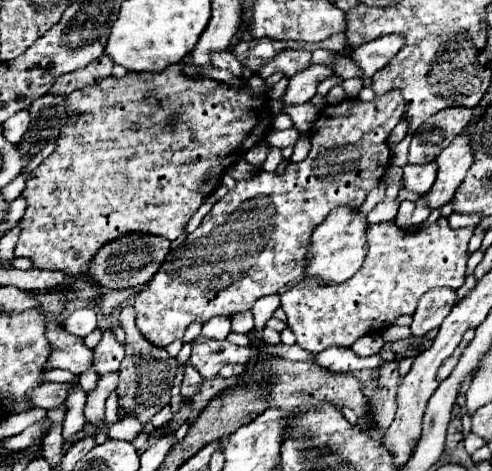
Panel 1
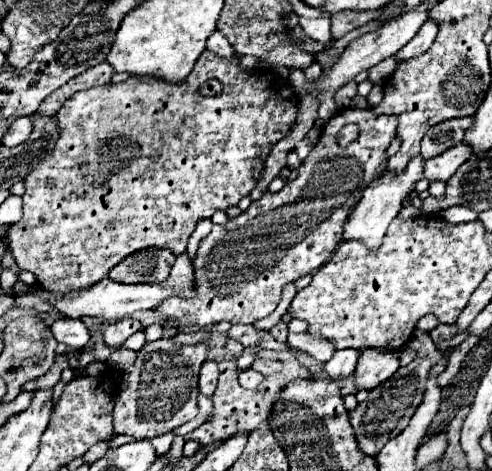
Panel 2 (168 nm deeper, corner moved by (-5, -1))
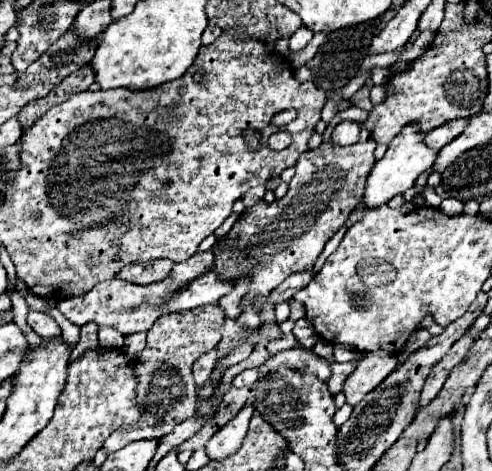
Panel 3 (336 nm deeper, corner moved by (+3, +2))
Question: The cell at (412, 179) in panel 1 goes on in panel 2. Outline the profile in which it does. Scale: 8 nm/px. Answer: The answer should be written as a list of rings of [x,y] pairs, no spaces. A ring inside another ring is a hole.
[[[458,143],[456,147],[444,151],[442,155],[438,157],[432,157],[426,161],[426,167],[424,167],[424,177],[428,181],[448,181],[456,169],[468,161],[468,157],[474,153],[474,149],[468,145],[468,143]]]

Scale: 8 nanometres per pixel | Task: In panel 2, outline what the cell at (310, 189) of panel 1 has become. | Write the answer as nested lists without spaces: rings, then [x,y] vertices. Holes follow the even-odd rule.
[[[370,109],[338,111],[336,117],[330,119],[322,129],[324,133],[318,145],[302,161],[298,169],[298,177],[290,181],[290,185],[286,185],[276,195],[266,191],[262,199],[252,201],[248,211],[244,211],[236,219],[230,219],[222,227],[214,225],[212,233],[206,239],[202,239],[200,249],[192,261],[196,273],[196,295],[192,299],[168,299],[154,313],[162,315],[168,321],[180,323],[180,327],[184,329],[194,329],[194,331],[216,325],[220,321],[252,325],[254,321],[264,319],[268,313],[272,313],[280,301],[284,283],[296,281],[306,273],[314,273],[332,257],[336,245],[342,241],[344,219],[348,219],[352,207],[356,207],[356,203],[360,201],[364,187],[368,187],[374,177],[386,171],[386,161],[388,161],[386,149],[390,141],[396,137],[396,125],[398,121],[394,115],[376,117]],[[346,123],[356,123],[360,127],[360,137],[350,147],[340,147],[336,143],[336,133]]]

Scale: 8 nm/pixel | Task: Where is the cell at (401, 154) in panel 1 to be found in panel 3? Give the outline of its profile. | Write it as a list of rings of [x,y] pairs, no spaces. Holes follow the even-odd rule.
[[[406,126],[388,146],[388,152],[382,160],[378,160],[366,180],[366,190],[364,190],[364,208],[366,210],[376,210],[380,206],[384,206],[392,196],[396,194],[404,194],[408,188],[414,186],[416,178],[420,174],[424,174],[426,170],[432,168],[436,160],[436,150],[428,148],[424,144],[424,136],[418,134],[416,126]]]

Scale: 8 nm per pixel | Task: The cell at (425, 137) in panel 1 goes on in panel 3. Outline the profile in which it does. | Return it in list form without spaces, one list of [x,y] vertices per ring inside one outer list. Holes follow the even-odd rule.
[[[458,118],[458,120],[450,120],[434,130],[430,130],[424,138],[424,144],[428,148],[434,148],[434,150],[440,150],[442,146],[446,146],[448,142],[452,142],[464,128],[468,126],[468,118]]]

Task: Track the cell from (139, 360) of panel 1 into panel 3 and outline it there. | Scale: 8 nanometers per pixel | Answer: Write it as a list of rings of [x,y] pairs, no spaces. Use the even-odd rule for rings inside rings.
[[[216,304],[164,314],[154,322],[154,326],[148,330],[148,344],[134,366],[134,372],[136,372],[134,378],[138,382],[136,402],[142,408],[142,416],[134,426],[126,430],[118,428],[108,436],[108,440],[104,442],[104,448],[108,454],[136,440],[146,440],[146,438],[160,440],[166,434],[170,434],[180,422],[196,414],[198,392],[192,378],[192,364],[202,354],[216,348],[218,340],[222,338],[220,336],[222,322],[224,322],[224,312]]]

